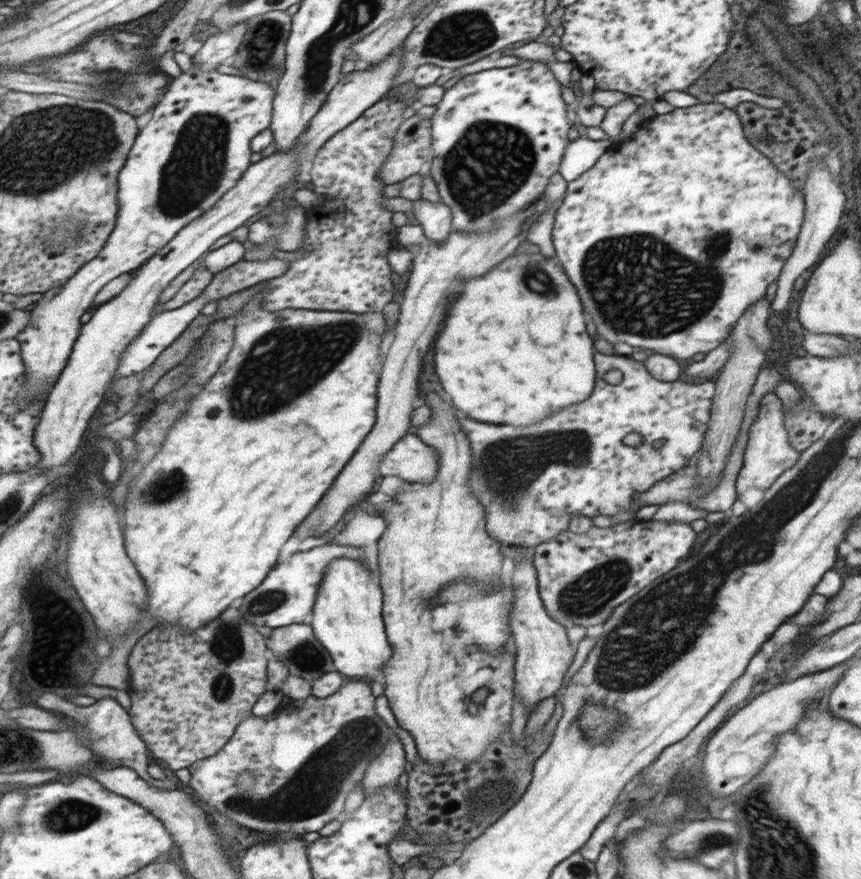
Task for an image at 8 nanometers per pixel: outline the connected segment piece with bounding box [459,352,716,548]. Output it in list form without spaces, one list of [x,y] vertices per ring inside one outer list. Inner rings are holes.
[[[594,354],[594,366],[598,372],[596,378],[596,386],[594,392],[586,401],[580,402],[576,405],[566,407],[550,415],[550,418],[534,424],[534,426],[510,426],[509,424],[498,424],[498,426],[490,426],[487,422],[478,422],[469,418],[459,420],[463,434],[466,435],[467,441],[470,442],[472,453],[472,472],[470,472],[469,485],[473,495],[477,498],[477,502],[483,504],[485,512],[485,527],[486,532],[494,539],[500,541],[502,544],[517,545],[524,547],[533,547],[546,542],[560,532],[569,530],[569,522],[573,516],[581,514],[582,516],[614,516],[618,514],[623,508],[631,504],[633,500],[632,494],[634,492],[646,492],[654,483],[662,481],[664,478],[678,472],[696,453],[701,450],[701,446],[705,437],[710,422],[710,411],[712,411],[712,398],[715,394],[715,382],[710,380],[698,381],[695,384],[685,383],[679,380],[676,382],[658,382],[657,379],[648,374],[648,370],[644,368],[642,362],[636,362],[632,358],[626,356],[612,356]],[[610,370],[620,370],[622,372],[622,382],[620,384],[608,384],[604,380],[604,375]],[[631,432],[637,432],[643,436],[643,441],[640,446],[631,447],[624,444],[624,437]],[[658,440],[666,440],[666,443],[660,448],[654,448],[654,442]]]

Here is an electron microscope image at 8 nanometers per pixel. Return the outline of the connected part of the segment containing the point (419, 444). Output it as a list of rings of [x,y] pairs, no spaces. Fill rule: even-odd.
[[[412,431],[403,436],[378,463],[380,477],[398,476],[409,482],[432,482],[438,473],[439,450],[428,446]]]

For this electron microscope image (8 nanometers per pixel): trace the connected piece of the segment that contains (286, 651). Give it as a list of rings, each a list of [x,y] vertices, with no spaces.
[[[289,624],[273,628],[266,643],[269,655],[281,660],[292,676],[312,682],[336,671],[331,654],[320,644],[310,625]]]

